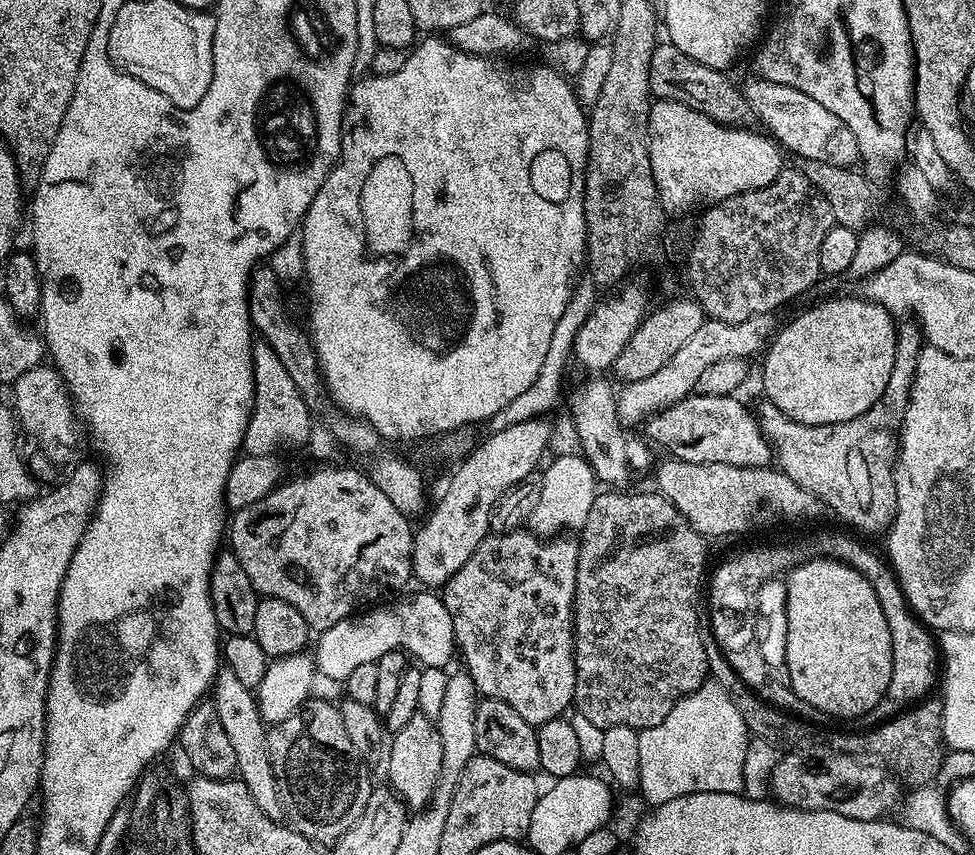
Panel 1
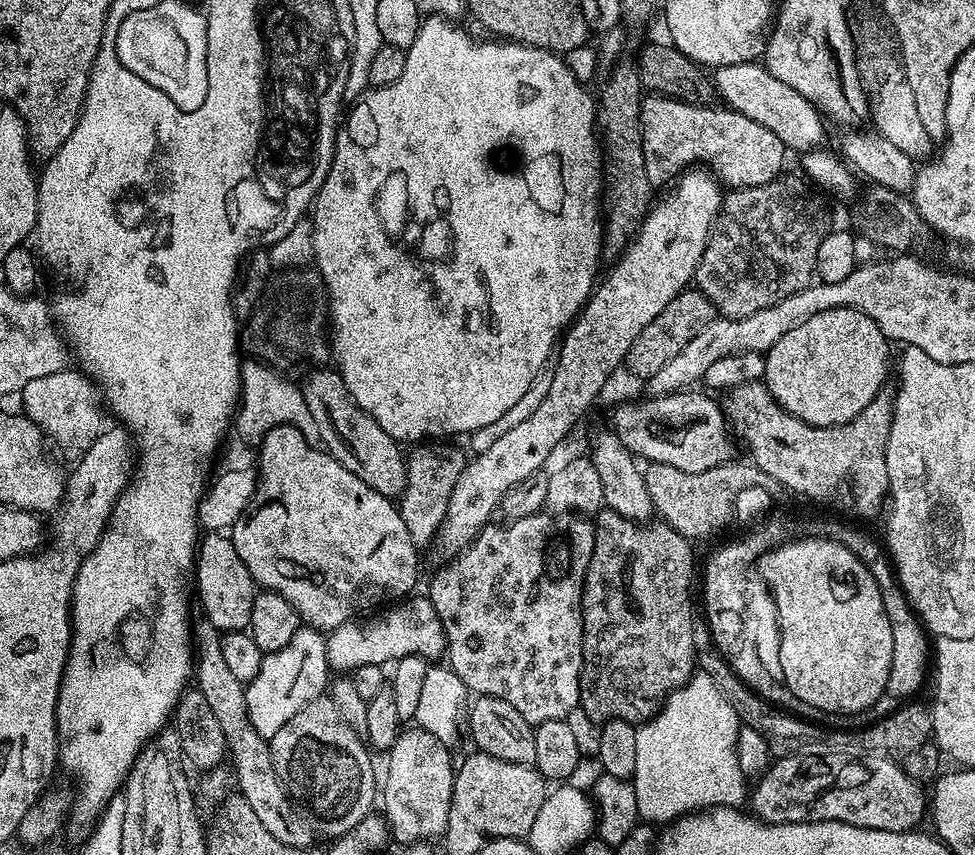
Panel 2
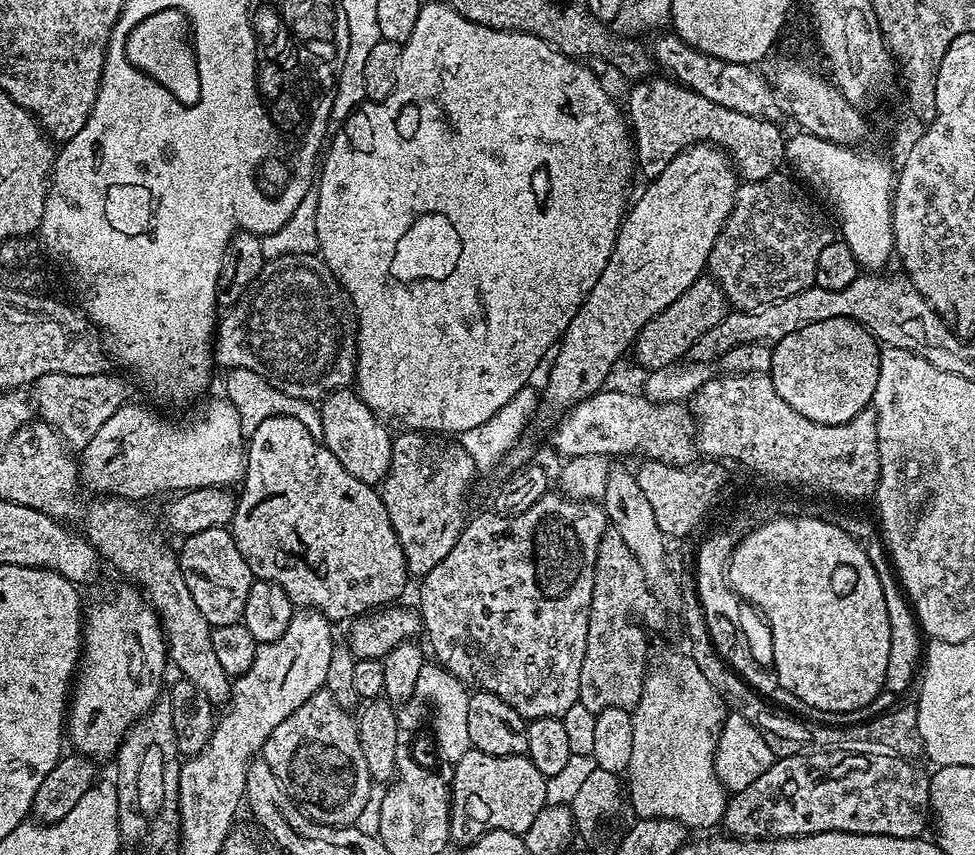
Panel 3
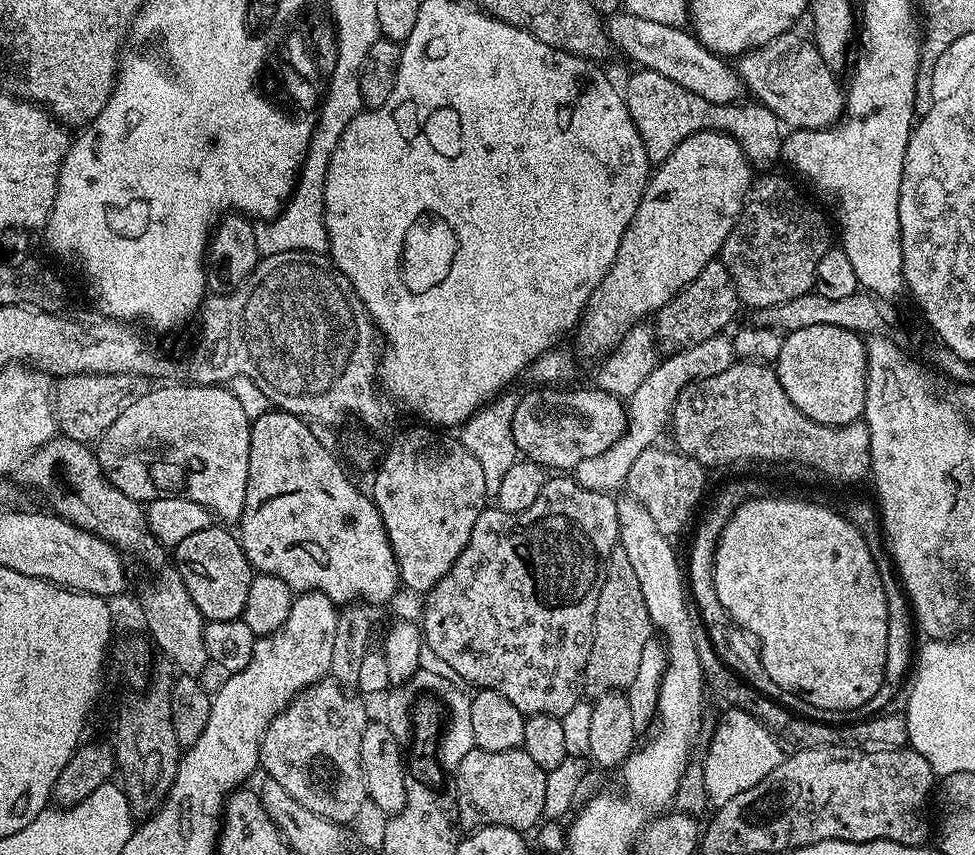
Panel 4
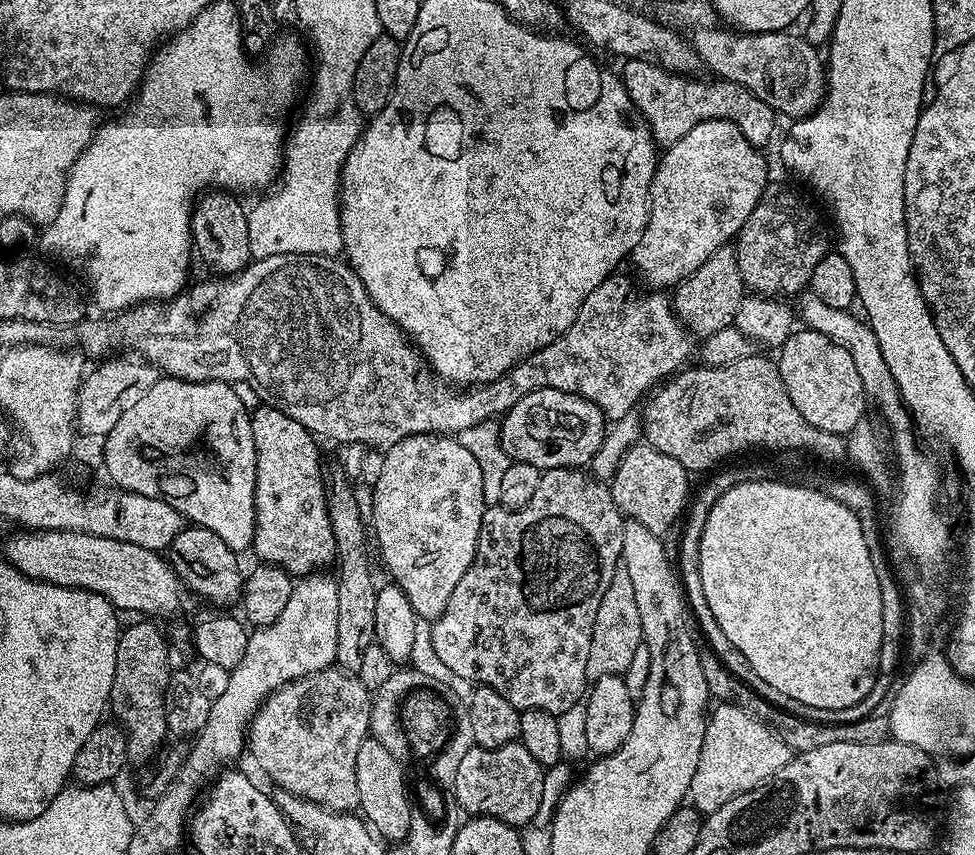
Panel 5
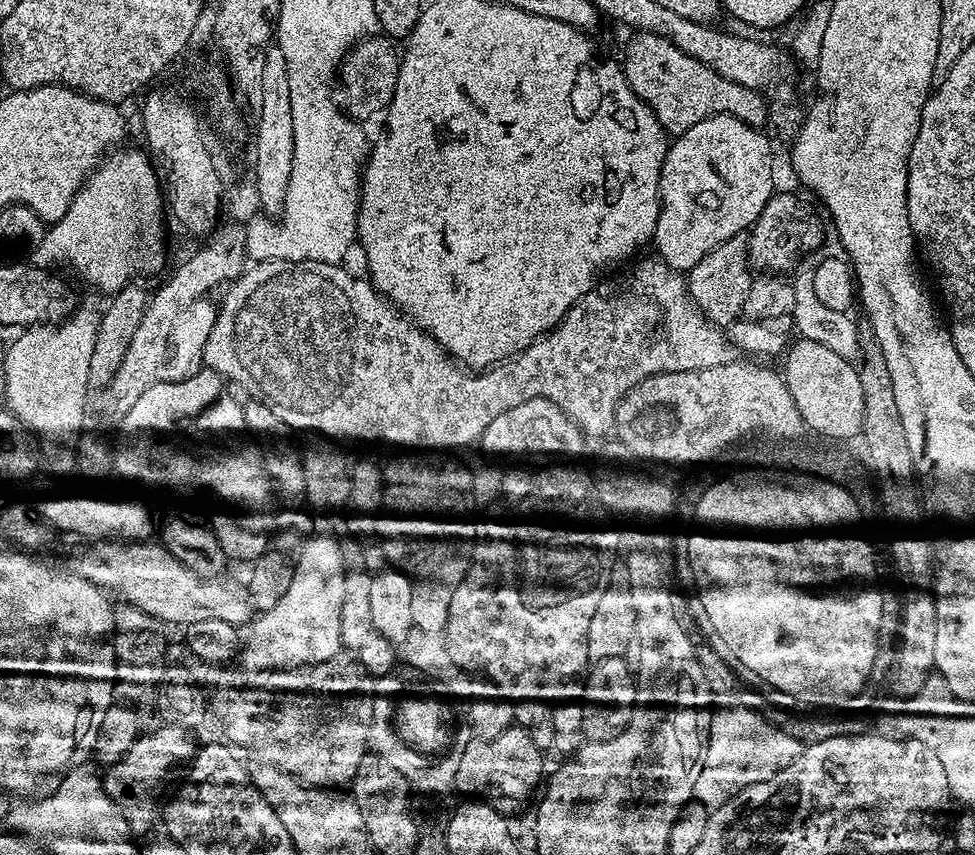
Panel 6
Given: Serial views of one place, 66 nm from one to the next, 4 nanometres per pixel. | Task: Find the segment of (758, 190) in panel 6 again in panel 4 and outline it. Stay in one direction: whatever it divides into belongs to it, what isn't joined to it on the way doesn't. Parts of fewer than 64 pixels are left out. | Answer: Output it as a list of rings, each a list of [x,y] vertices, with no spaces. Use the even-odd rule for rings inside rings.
[[[695,132],[686,138],[662,163],[655,165],[644,187],[638,210],[622,234],[618,254],[602,282],[588,299],[588,307],[575,329],[576,348],[584,356],[603,358],[617,348],[620,340],[635,324],[645,321],[659,312],[670,298],[674,298],[706,266],[720,255],[720,248],[726,242],[730,230],[740,220],[748,190],[752,187],[754,169],[744,156],[734,137],[726,132]]]

